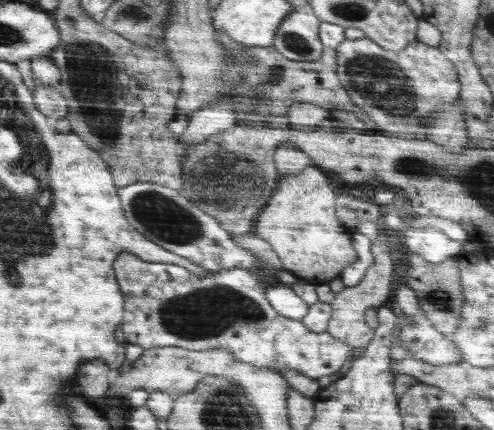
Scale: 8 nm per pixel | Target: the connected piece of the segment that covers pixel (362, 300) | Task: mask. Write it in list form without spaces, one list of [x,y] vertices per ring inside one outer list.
[[[379,225],[382,230],[382,239],[372,240],[371,251],[374,261],[371,267],[364,273],[362,280],[356,286],[348,286],[342,291],[335,293],[332,303],[328,304],[329,317],[327,324],[328,334],[334,336],[338,341],[354,347],[354,349],[365,349],[373,341],[374,332],[364,322],[364,312],[368,308],[382,307],[382,304],[390,298],[392,292],[392,258],[388,250],[388,228]]]

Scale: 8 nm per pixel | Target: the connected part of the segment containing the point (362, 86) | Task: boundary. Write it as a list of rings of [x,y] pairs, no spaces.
[[[368,37],[355,40],[345,38],[335,49],[337,74],[340,76],[341,85],[352,96],[353,102],[377,123],[377,131],[381,133],[402,139],[422,138],[423,128],[417,125],[417,122],[422,118],[428,118],[440,102],[450,104],[452,100],[456,100],[458,92],[461,92],[458,70],[454,70],[453,62],[450,62],[438,47],[426,46],[420,40],[406,46],[404,50],[391,51]]]

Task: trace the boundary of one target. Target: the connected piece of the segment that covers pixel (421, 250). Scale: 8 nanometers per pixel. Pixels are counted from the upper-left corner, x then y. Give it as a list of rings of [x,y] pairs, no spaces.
[[[406,227],[401,232],[412,253],[419,254],[431,263],[441,263],[452,255],[460,256],[464,242],[450,240],[436,227]]]

